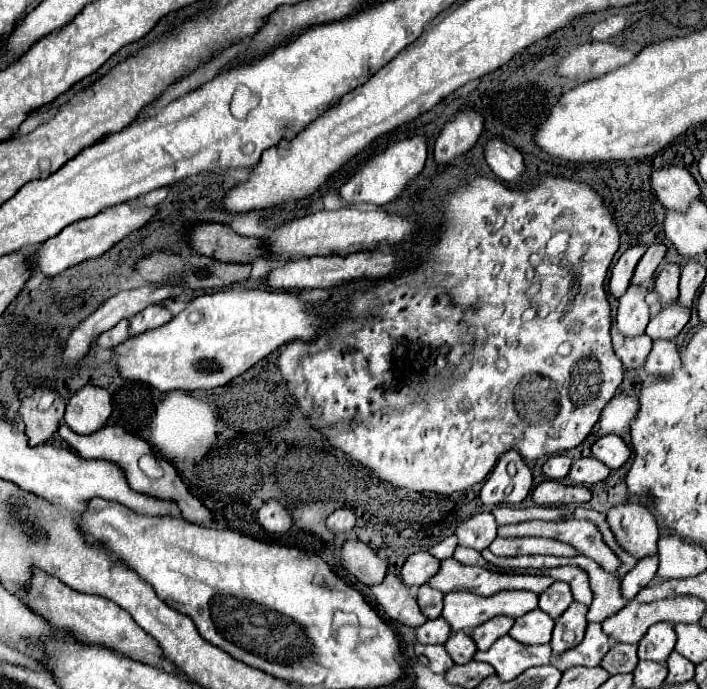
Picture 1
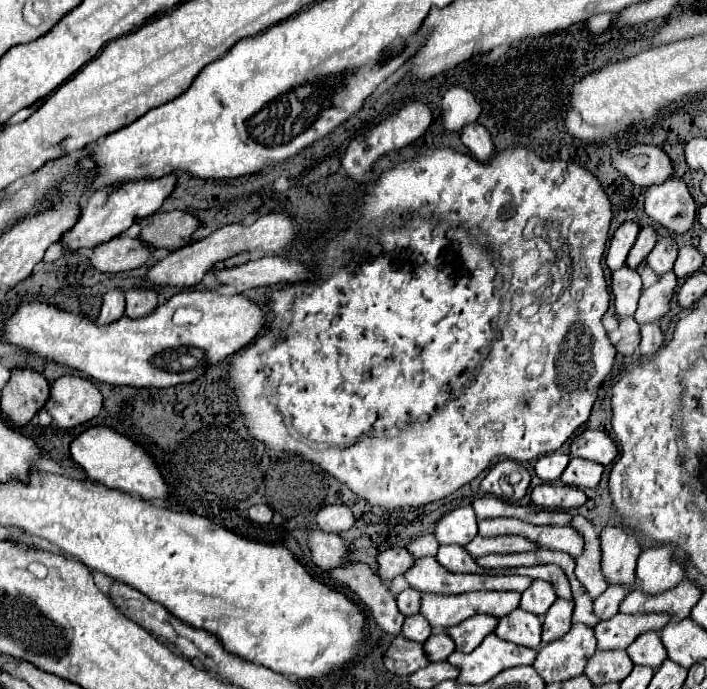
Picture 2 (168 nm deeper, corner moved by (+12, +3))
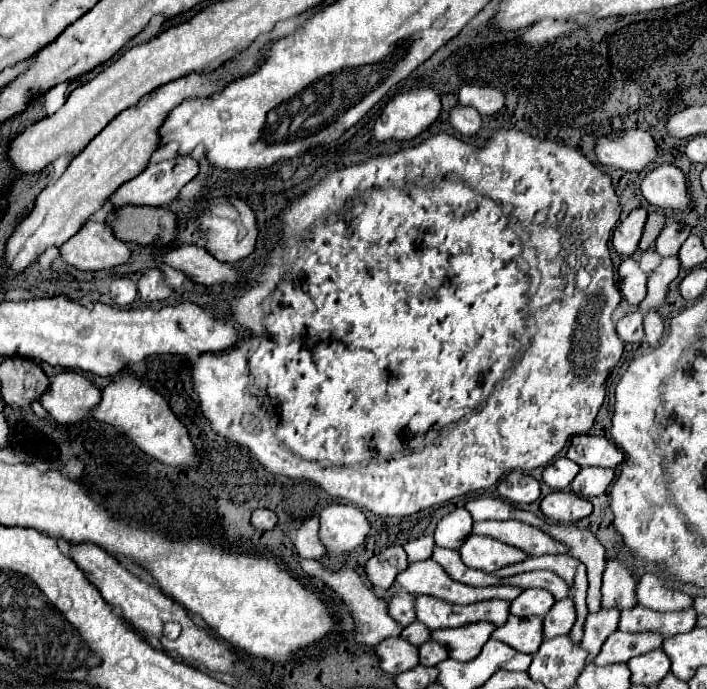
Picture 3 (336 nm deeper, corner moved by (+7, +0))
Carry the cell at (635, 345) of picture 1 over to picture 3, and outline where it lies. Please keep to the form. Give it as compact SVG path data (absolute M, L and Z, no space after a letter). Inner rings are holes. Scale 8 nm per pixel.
M631 312L625 314L619 322L617 322L617 334L623 342L627 344L637 344L643 340L643 314L641 312Z

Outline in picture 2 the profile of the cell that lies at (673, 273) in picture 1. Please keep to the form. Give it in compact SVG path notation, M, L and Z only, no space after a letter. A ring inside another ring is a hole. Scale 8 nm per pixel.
M662 237L656 243L656 247L652 249L652 253L648 255L646 263L660 277L660 275L672 271L672 265L674 265L676 257L678 257L678 245L676 245L676 241L672 237Z

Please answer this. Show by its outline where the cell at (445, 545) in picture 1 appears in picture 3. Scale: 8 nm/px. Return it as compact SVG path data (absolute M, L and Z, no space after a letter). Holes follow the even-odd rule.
M421 536L421 538L417 538L417 540L407 542L403 548L405 548L407 556L409 556L409 562L419 562L419 560L431 558L433 546L435 546L435 542L433 542L431 536Z

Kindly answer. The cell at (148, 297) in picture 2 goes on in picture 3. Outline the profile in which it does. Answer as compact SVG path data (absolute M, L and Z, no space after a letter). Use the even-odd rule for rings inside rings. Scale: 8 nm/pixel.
M149 268L145 276L139 280L139 296L143 302L159 302L169 298L173 292L171 286L165 284L163 272L159 268Z

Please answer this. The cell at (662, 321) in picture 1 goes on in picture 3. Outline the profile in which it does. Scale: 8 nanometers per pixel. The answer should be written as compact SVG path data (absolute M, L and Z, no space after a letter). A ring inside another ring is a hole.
M663 258L661 264L653 270L653 274L649 276L649 284L647 284L647 298L639 304L639 312L649 312L659 308L665 302L665 294L667 294L667 286L671 284L671 280L675 280L679 276L679 258Z

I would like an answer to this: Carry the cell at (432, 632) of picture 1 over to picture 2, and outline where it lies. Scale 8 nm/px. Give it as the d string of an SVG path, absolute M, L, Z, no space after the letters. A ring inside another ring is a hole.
M412 615L412 617L406 617L404 621L404 627L402 627L402 635L410 641L416 641L416 643L424 643L428 637L430 637L432 629L430 629L430 623L422 617L422 615Z

